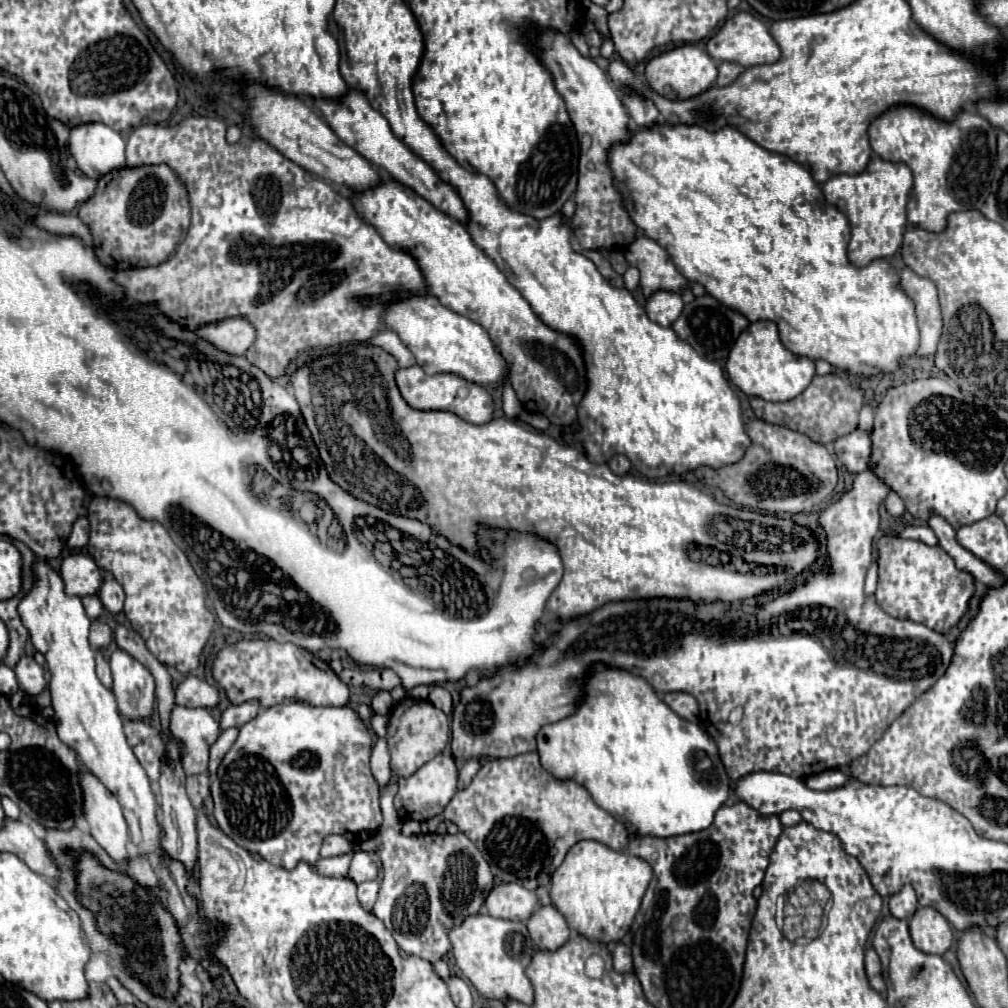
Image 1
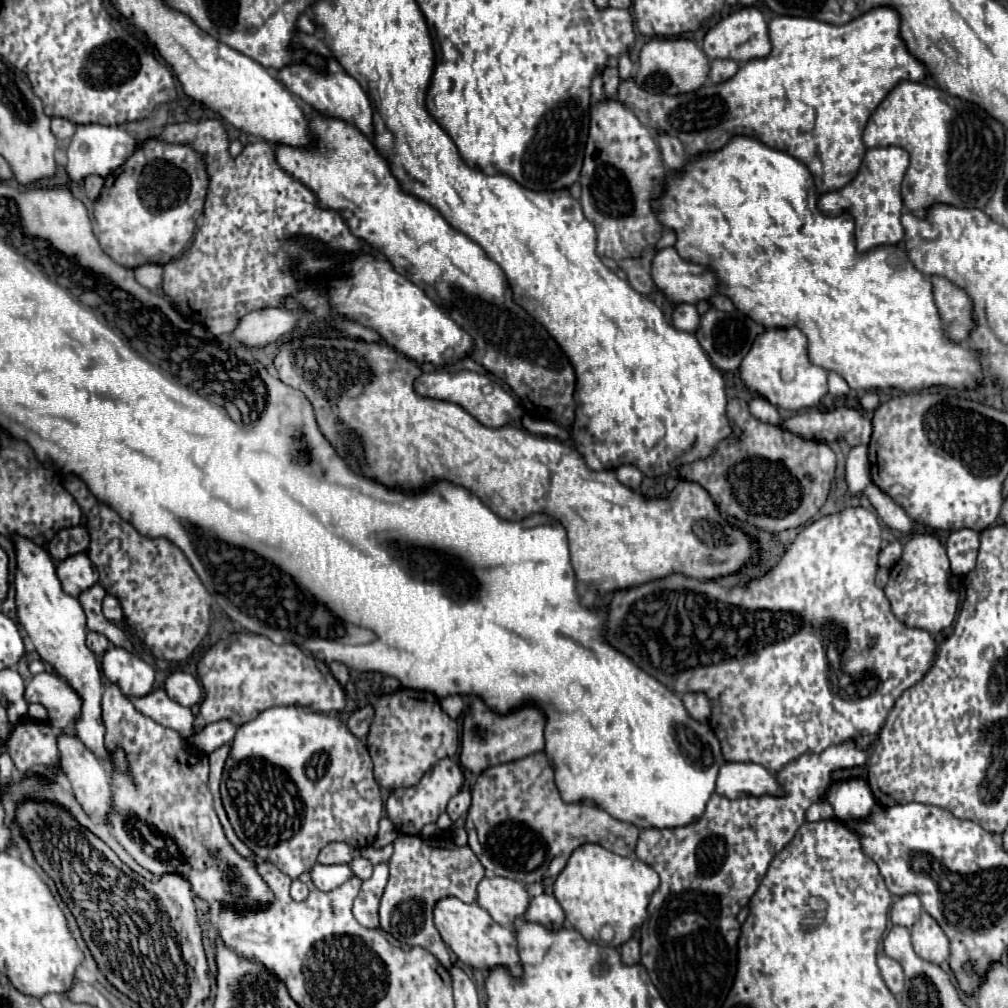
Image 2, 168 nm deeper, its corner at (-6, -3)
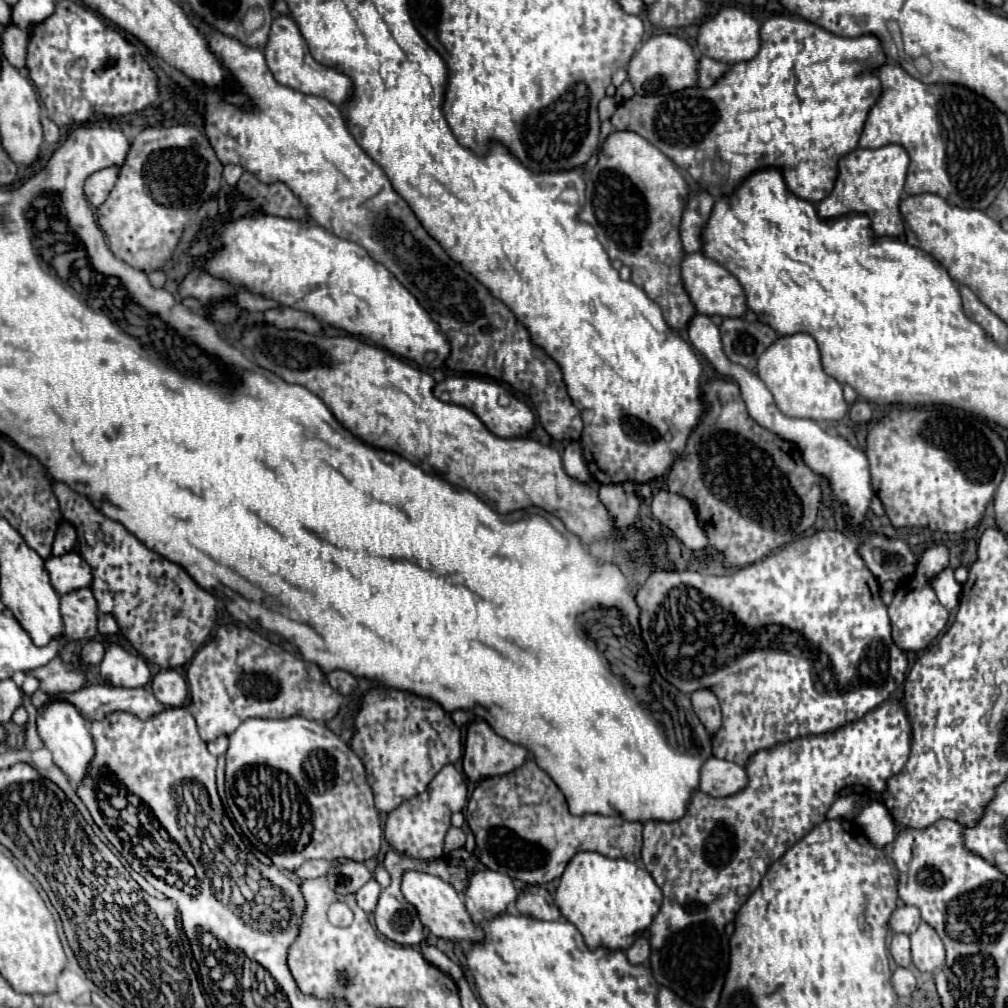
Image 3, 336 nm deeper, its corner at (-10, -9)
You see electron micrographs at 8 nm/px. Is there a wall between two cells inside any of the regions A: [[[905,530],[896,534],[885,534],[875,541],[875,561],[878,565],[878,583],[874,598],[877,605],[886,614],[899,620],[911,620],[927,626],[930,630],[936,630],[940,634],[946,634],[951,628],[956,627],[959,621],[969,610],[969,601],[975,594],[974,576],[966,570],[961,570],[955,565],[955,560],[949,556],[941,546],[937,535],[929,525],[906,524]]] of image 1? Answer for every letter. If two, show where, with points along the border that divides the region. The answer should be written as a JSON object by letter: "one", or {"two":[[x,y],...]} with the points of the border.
{"A":{"two":[[899,532],[903,537],[918,539],[929,545],[938,545]]}}

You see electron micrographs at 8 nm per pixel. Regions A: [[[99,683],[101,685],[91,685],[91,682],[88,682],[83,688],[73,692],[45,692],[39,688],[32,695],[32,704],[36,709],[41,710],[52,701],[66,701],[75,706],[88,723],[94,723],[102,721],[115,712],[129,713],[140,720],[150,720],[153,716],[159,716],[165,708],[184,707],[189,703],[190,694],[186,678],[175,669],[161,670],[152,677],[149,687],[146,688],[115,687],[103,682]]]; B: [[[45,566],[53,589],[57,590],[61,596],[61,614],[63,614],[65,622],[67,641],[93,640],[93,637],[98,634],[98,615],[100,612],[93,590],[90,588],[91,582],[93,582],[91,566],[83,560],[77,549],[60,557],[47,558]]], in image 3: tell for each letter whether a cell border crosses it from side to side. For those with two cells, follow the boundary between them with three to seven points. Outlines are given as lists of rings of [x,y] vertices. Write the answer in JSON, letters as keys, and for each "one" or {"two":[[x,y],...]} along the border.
{"A":{"two":[[149,686],[157,699],[166,707]]},"B":{"two":[[89,587],[77,588],[61,596]]}}

